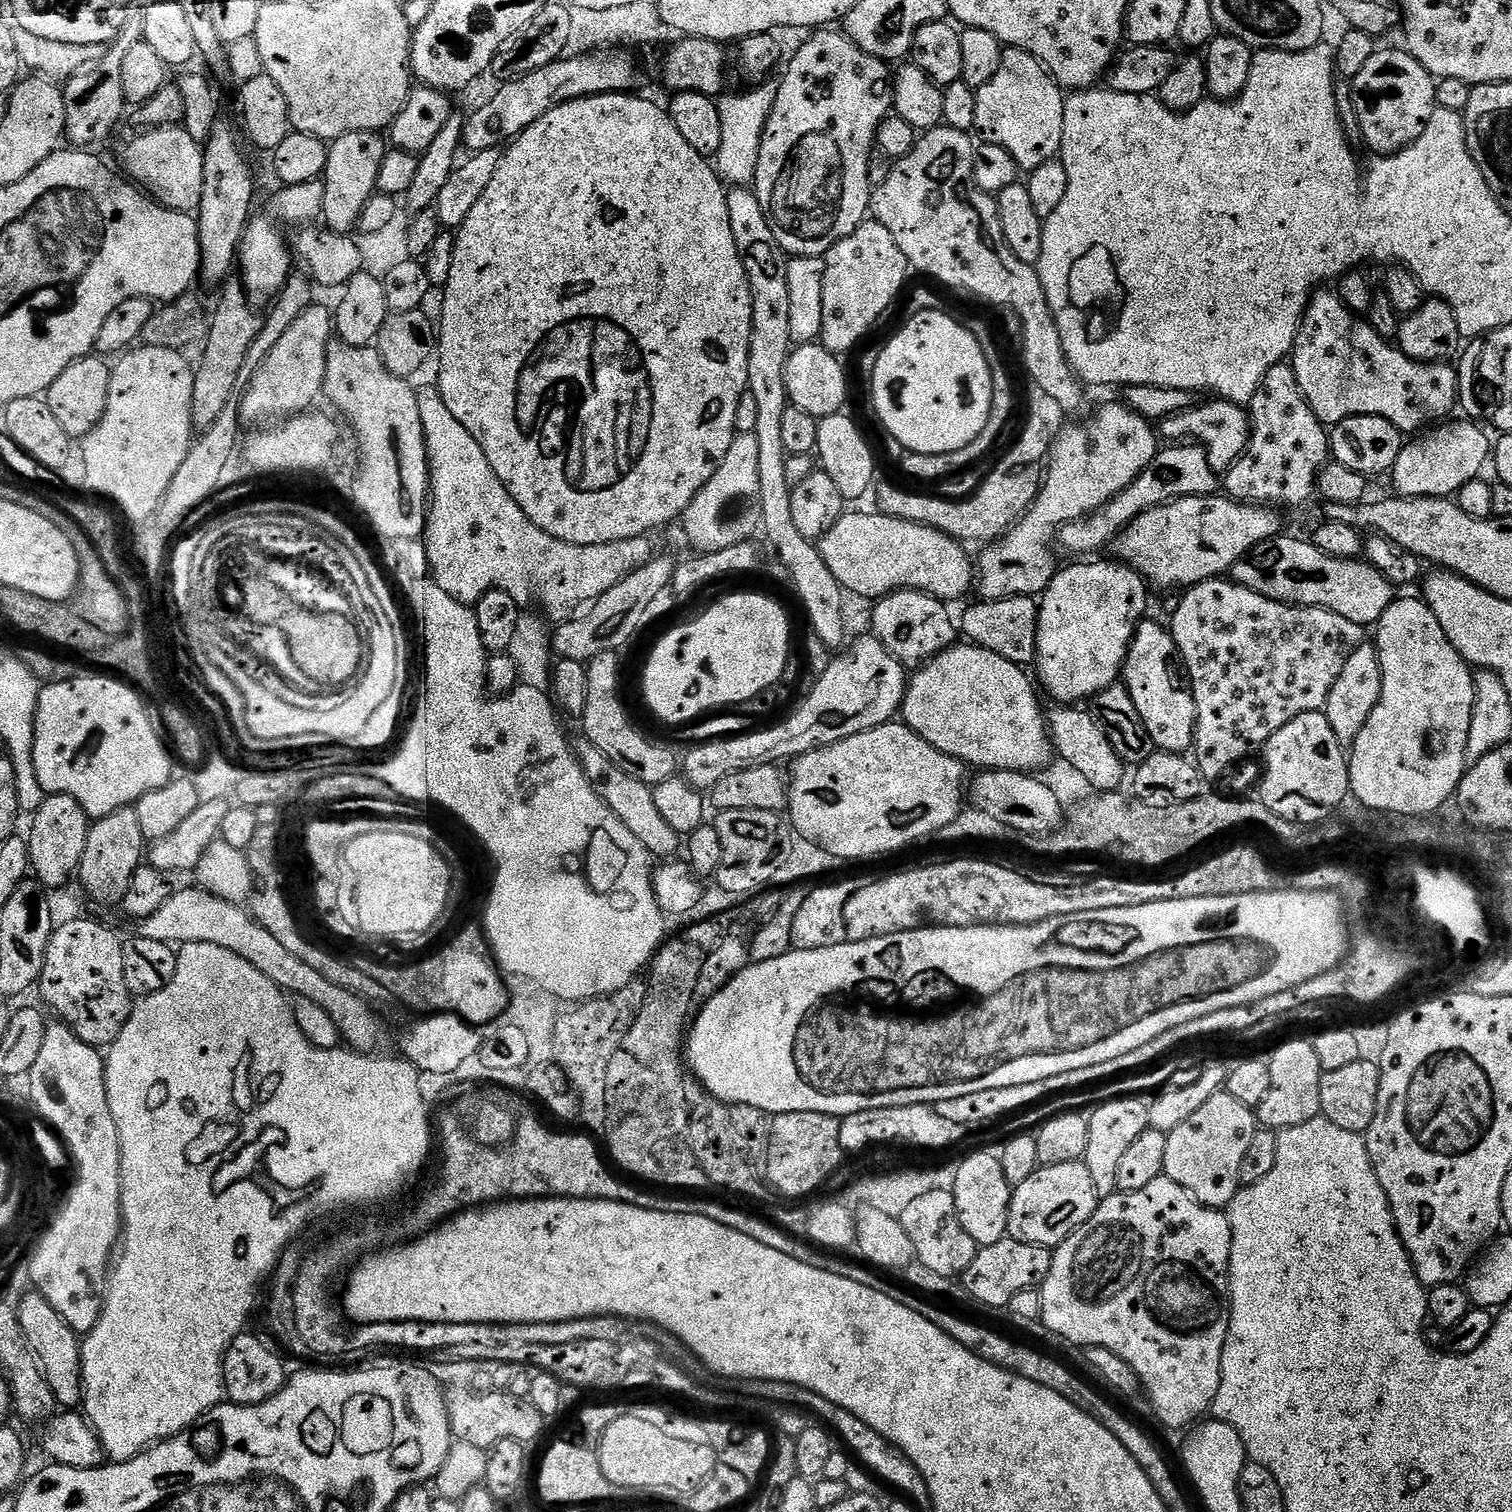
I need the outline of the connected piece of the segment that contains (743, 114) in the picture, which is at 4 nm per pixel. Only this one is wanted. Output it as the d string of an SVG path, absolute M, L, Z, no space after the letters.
M760 82L749 88L752 89L745 96L724 94L716 100L718 115L722 117L722 146L714 157L714 167L728 186L748 186L755 181L758 150L776 97L775 83Z

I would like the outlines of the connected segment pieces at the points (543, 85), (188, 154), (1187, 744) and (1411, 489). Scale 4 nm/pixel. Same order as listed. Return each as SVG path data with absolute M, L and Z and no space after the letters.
M595 50L588 55L561 58L550 62L550 66L542 66L542 70L534 70L517 80L501 83L498 94L482 110L471 113L465 119L463 147L468 148L469 153L500 148L521 136L534 122L538 122L538 118L550 114L550 110L583 96L601 96L611 92L635 93L639 89L636 87L640 84L640 68L630 53L618 51L622 50Z
M182 126L150 128L136 134L125 146L123 171L163 208L192 214L200 207L203 161L201 144L194 142Z
M1151 618L1145 619L1137 626L1136 637L1128 648L1122 683L1130 698L1134 698L1138 714L1142 714L1142 722L1146 722L1146 730L1150 730L1153 745L1161 752L1184 754L1193 747L1196 738L1196 707L1191 691L1176 681L1176 672L1172 669L1172 656L1174 660L1176 655L1171 631L1165 625L1163 628L1155 624Z
M1463 419L1441 423L1405 443L1390 473L1392 484L1400 491L1397 493L1401 497L1452 498L1462 490L1462 486L1466 486L1466 482L1477 479L1483 473L1480 471L1484 463L1490 460L1490 440L1488 444L1488 438L1480 430L1479 423Z

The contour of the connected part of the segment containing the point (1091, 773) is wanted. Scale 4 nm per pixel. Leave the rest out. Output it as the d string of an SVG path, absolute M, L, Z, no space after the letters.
M1056 706L1053 712L1047 713L1046 719L1050 729L1053 749L1092 787L1097 793L1114 792L1121 787L1120 783L1124 780L1124 771L1126 765L1121 760L1119 754L1114 750L1114 746L1110 742L1110 738L1106 738L1106 730L1100 725L1100 721L1096 719L1091 711L1079 712L1081 709L1076 706Z

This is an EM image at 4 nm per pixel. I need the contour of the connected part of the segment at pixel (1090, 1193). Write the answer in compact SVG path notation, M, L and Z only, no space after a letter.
M1081 1161L1043 1165L1030 1174L1026 1182L1013 1187L1008 1211L1008 1236L1018 1242L1055 1249L1056 1245L1095 1214L1097 1203L1090 1170L1086 1170Z

